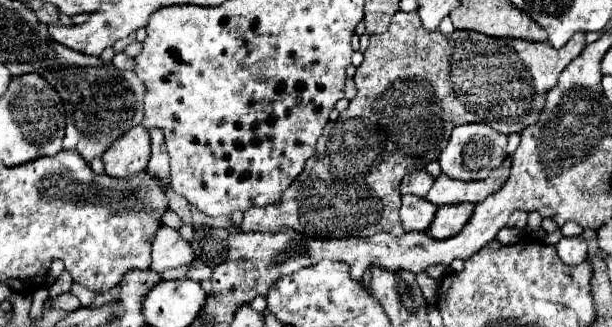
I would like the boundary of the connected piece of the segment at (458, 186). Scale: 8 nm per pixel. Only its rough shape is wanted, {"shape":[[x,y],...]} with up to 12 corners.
{"shape":[[505,159],[483,181],[439,175],[427,193],[433,205],[481,203],[499,191],[511,169]]}

